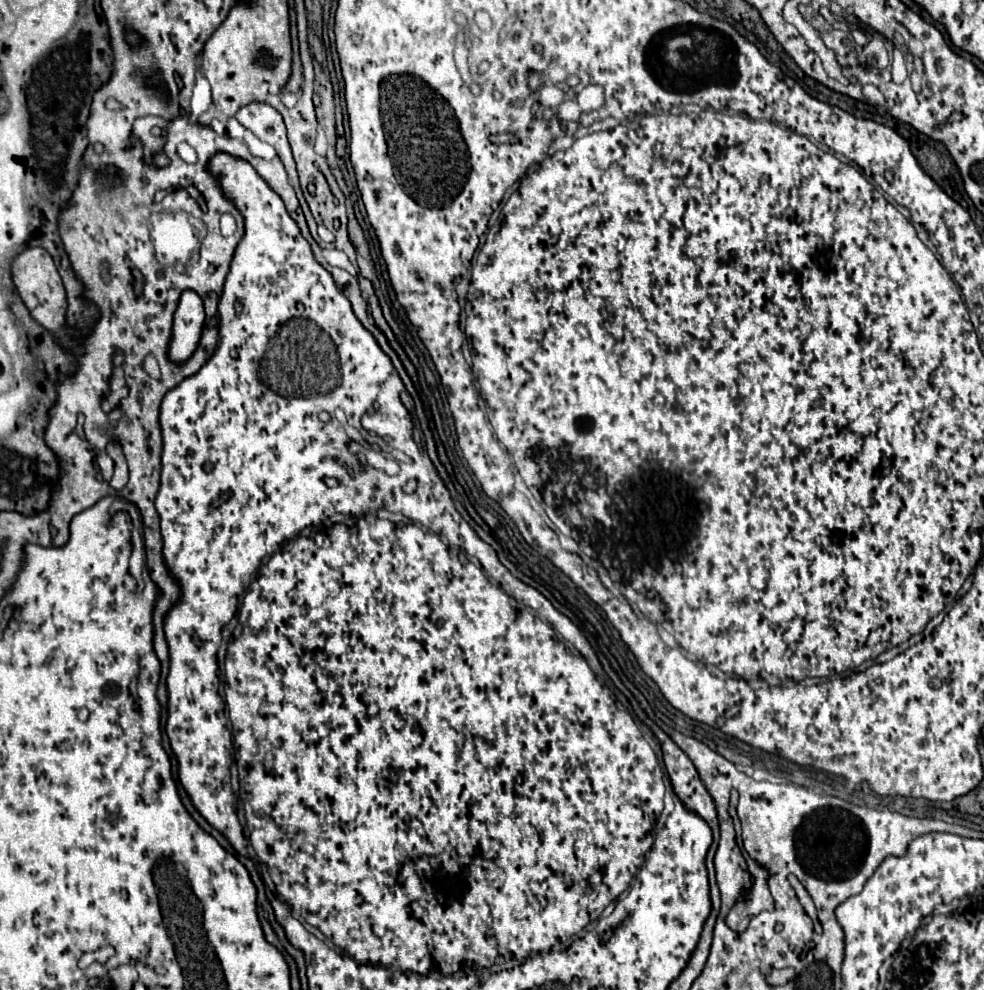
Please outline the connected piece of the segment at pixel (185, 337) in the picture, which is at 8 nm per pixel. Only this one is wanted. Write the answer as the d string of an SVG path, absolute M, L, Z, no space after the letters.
M184 292L178 310L174 314L174 336L168 350L172 360L180 362L192 356L192 348L196 348L200 340L202 326L204 326L204 306L200 304L200 296L196 296L196 292Z

